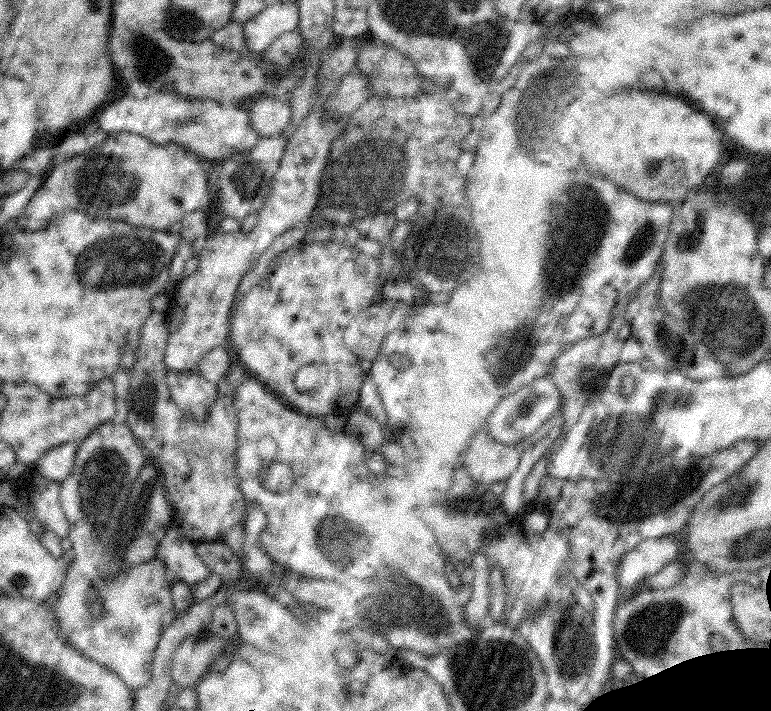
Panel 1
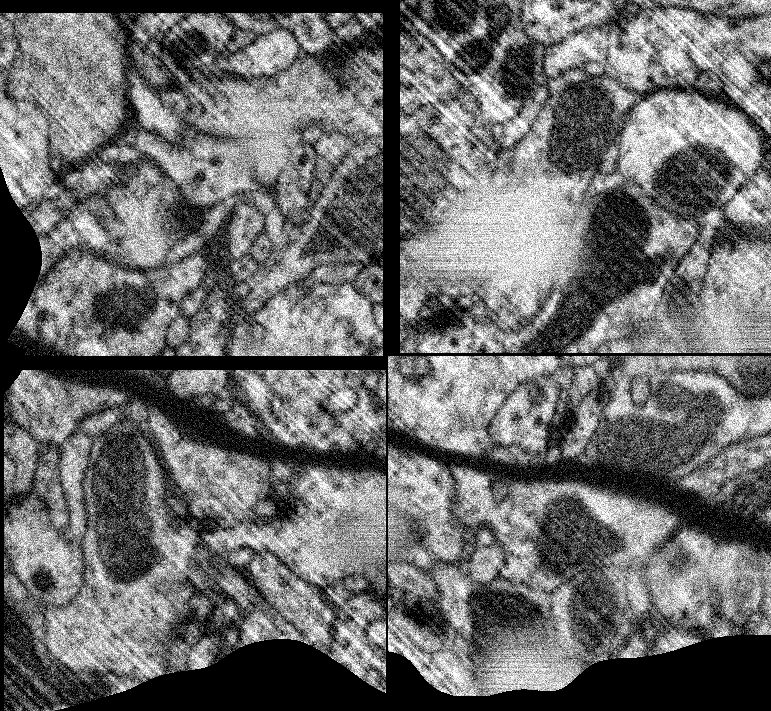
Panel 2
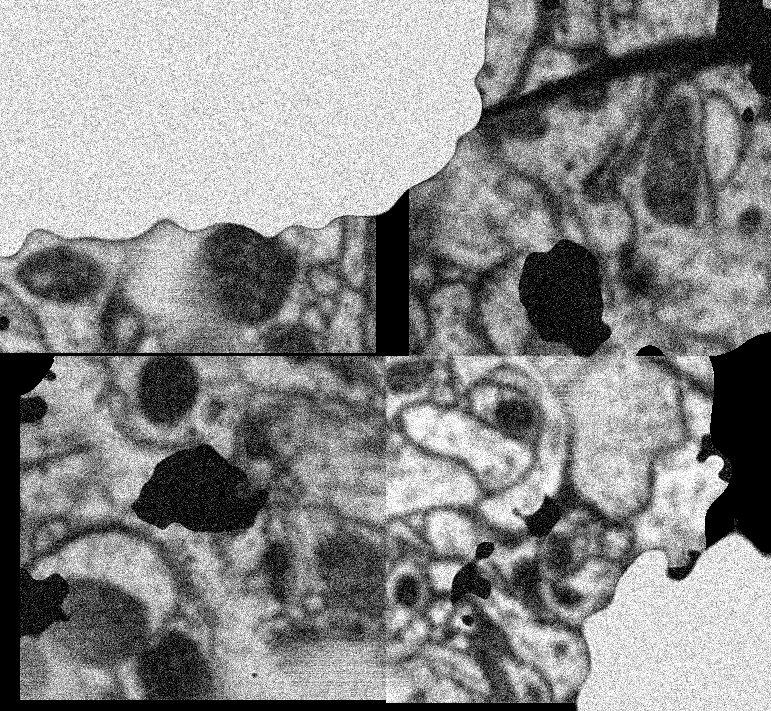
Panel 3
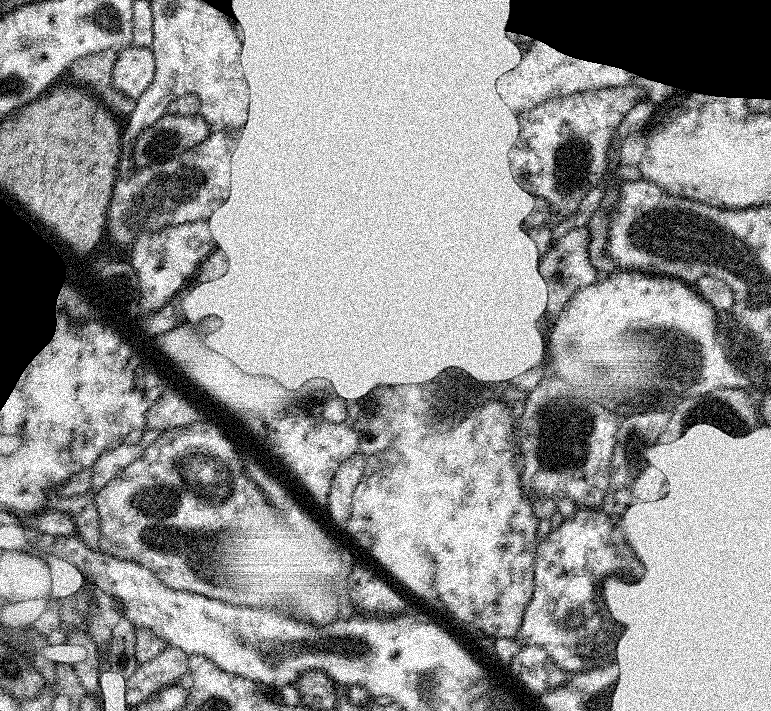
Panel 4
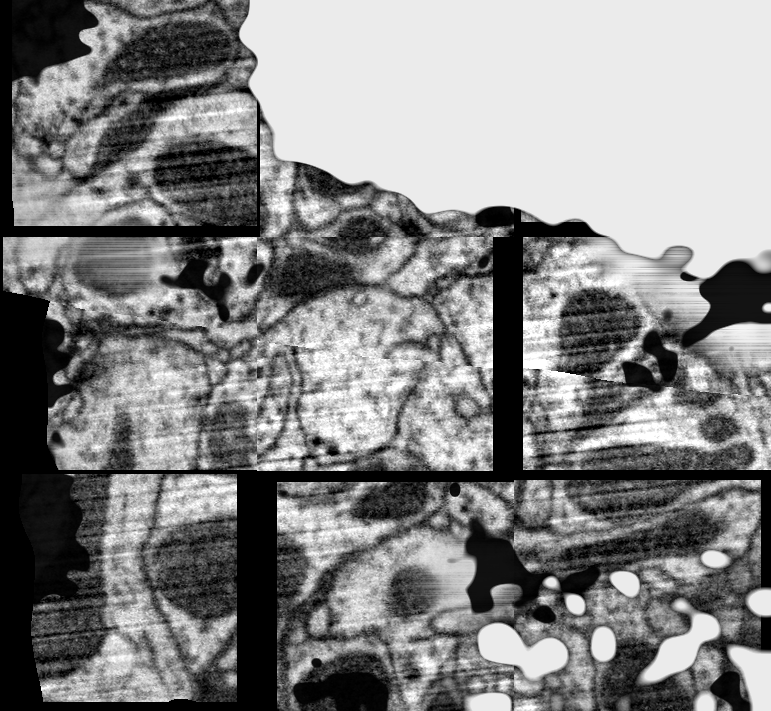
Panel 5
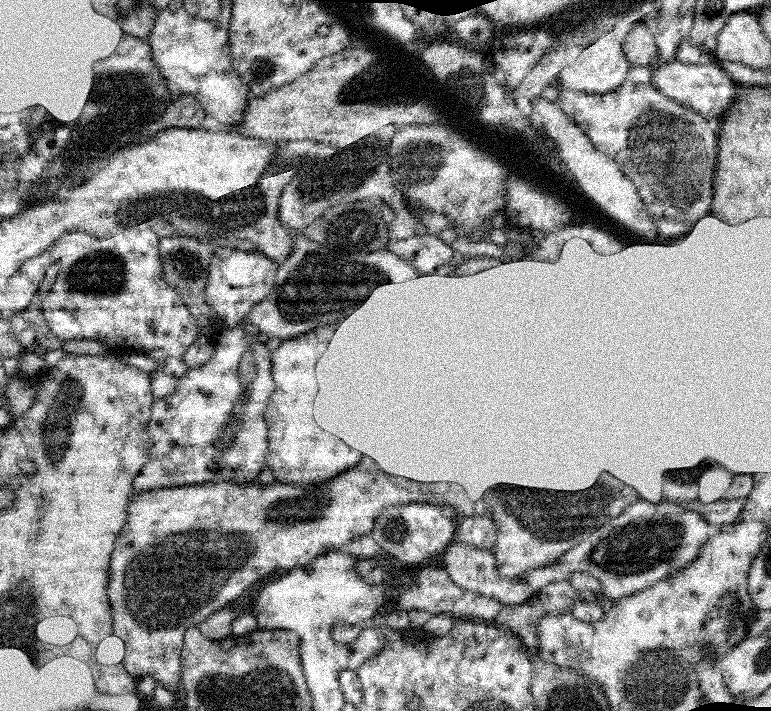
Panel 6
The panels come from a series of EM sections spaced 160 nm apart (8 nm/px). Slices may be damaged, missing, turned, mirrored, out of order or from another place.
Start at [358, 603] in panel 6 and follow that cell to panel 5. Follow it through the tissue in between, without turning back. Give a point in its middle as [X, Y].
[398, 589]

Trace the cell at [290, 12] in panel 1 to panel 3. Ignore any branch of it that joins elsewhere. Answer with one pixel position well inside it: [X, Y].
[498, 459]

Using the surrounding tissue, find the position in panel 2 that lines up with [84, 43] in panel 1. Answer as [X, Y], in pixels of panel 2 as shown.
[102, 60]

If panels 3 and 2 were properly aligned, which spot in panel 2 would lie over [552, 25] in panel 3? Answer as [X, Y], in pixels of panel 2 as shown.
[215, 380]

